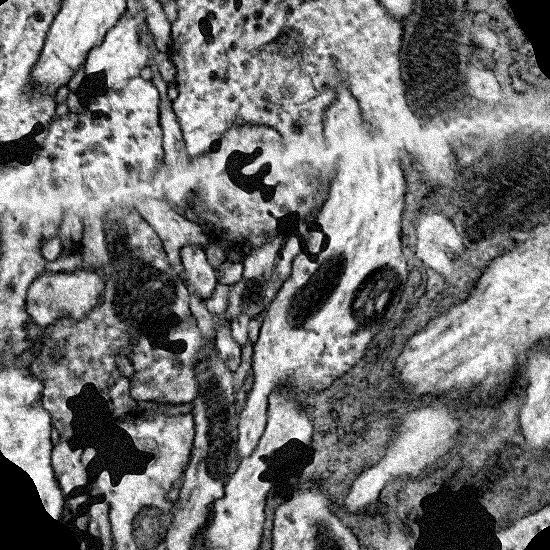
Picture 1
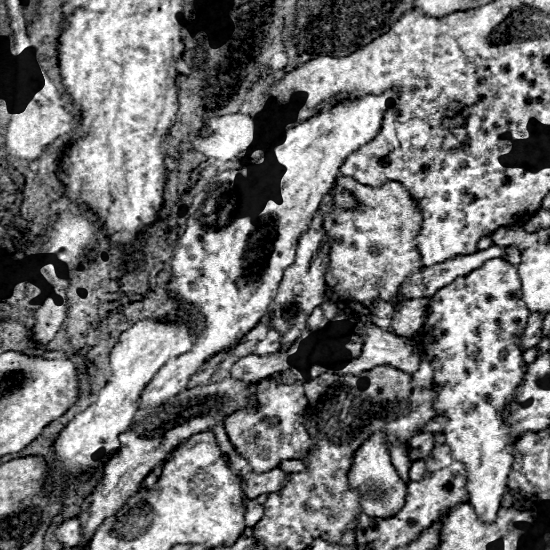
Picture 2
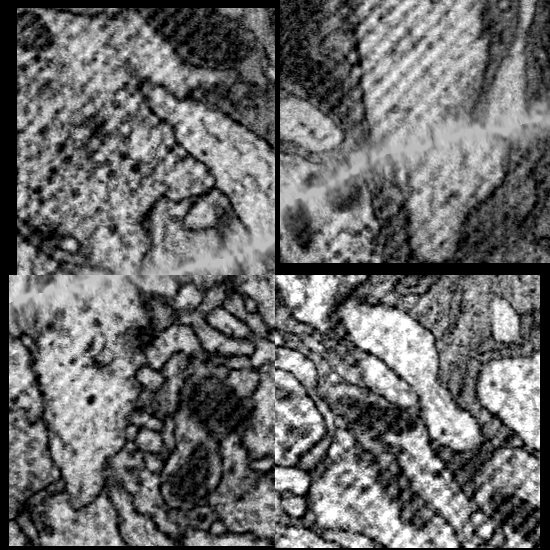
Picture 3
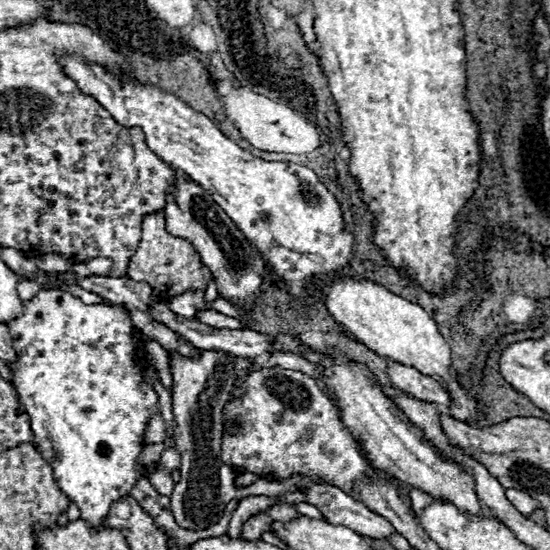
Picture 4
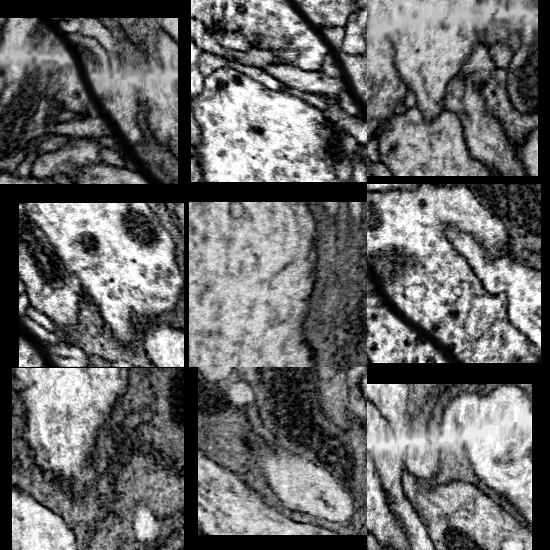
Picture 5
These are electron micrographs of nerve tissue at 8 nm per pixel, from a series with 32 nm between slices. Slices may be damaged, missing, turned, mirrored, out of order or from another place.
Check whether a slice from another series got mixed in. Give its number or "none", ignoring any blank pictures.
none

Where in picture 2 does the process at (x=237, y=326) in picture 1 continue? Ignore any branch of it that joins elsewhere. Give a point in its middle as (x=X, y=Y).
(x=271, y=344)

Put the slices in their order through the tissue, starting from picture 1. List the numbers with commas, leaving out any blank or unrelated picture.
1, 2, 3, 5, 4

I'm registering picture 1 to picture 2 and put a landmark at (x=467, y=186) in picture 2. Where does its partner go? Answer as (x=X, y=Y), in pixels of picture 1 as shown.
(x=226, y=74)

